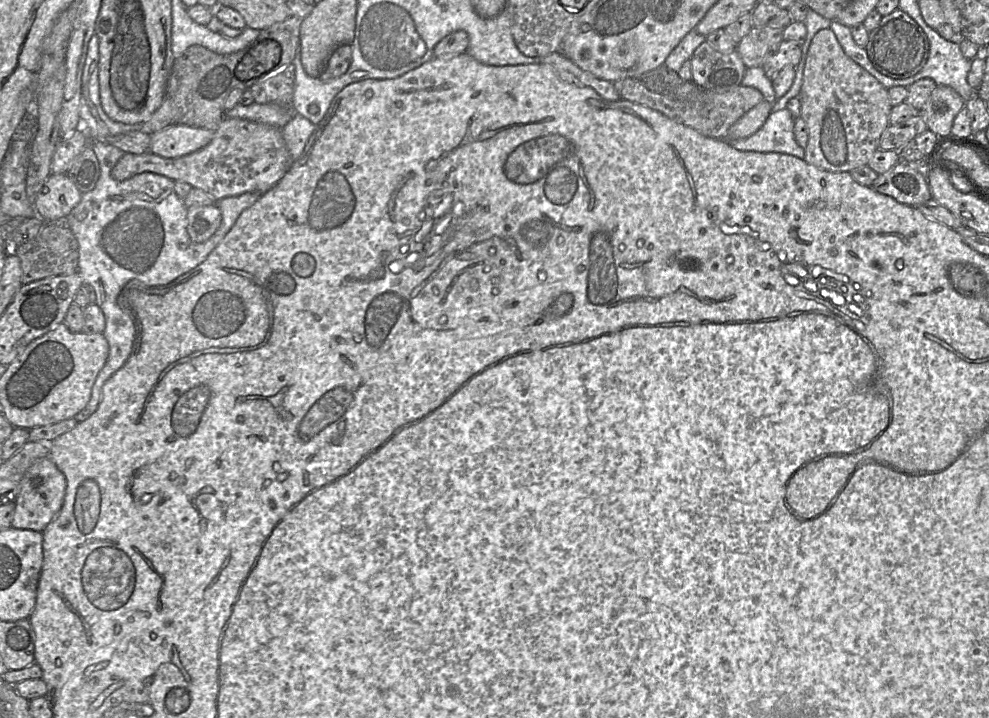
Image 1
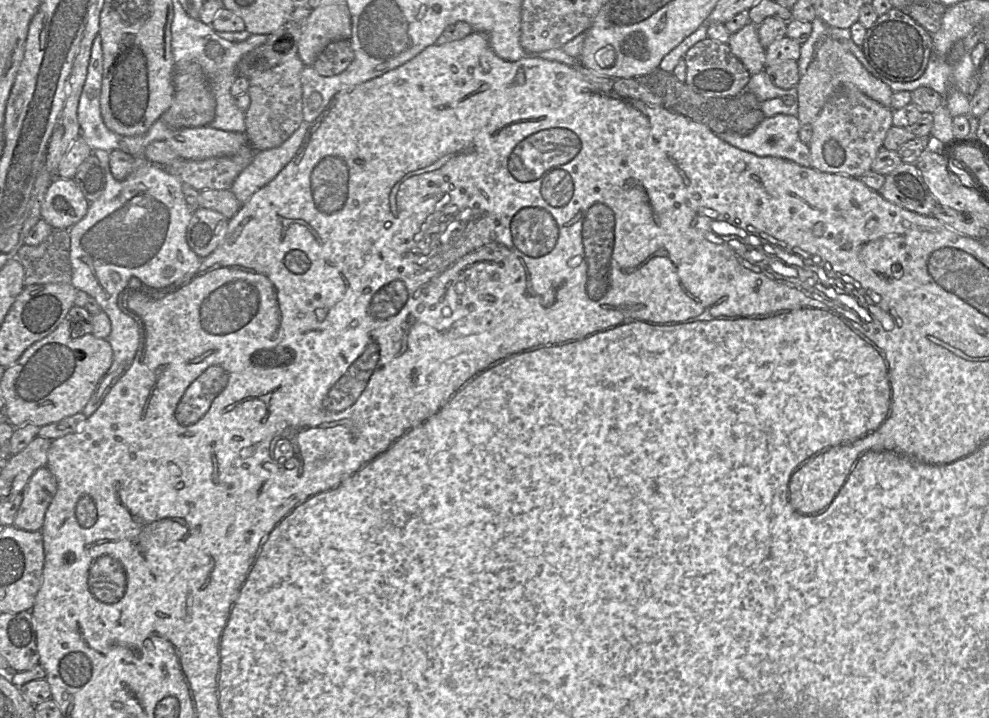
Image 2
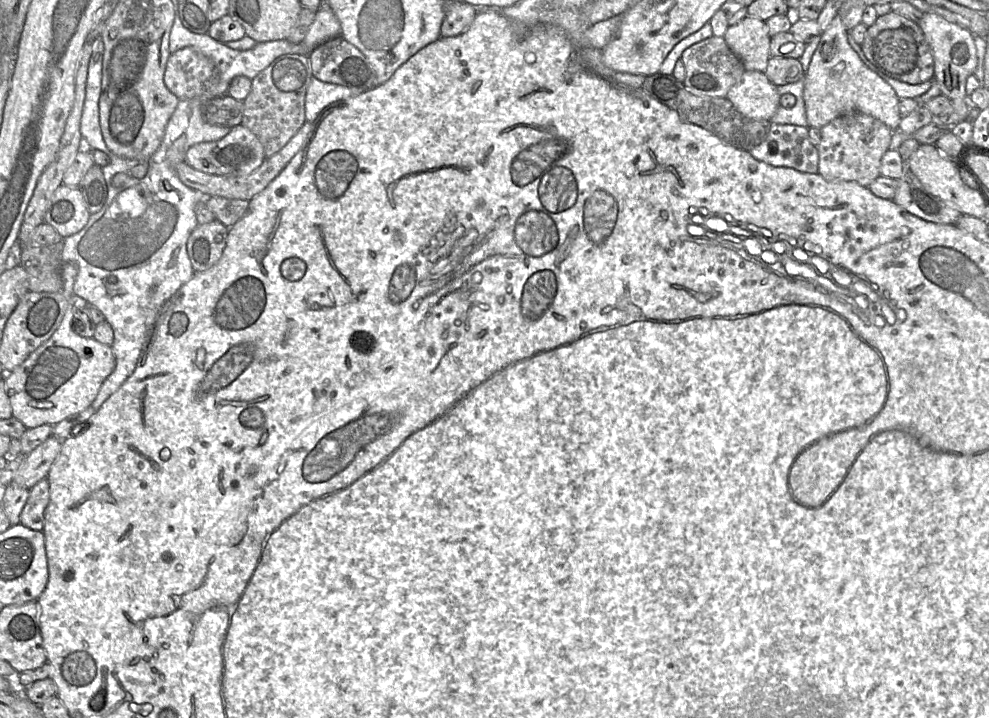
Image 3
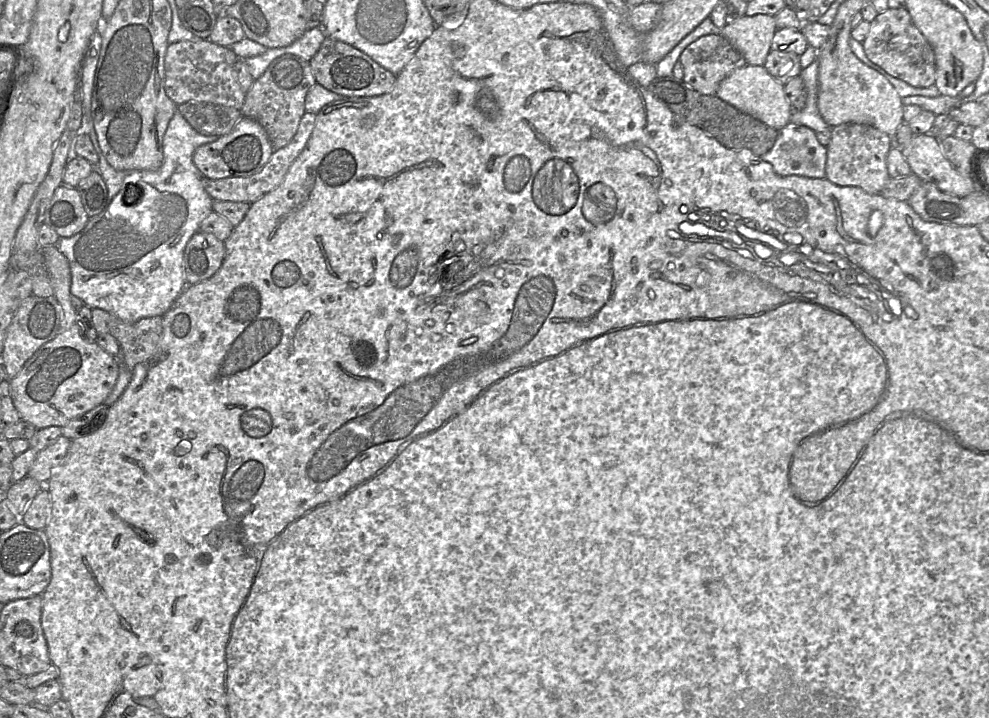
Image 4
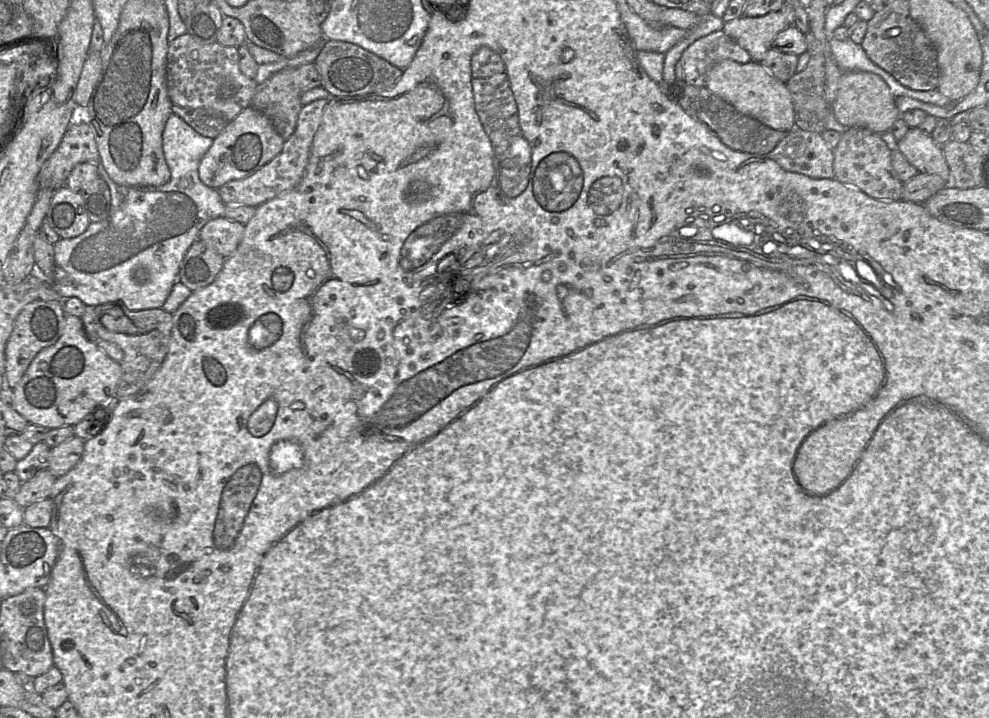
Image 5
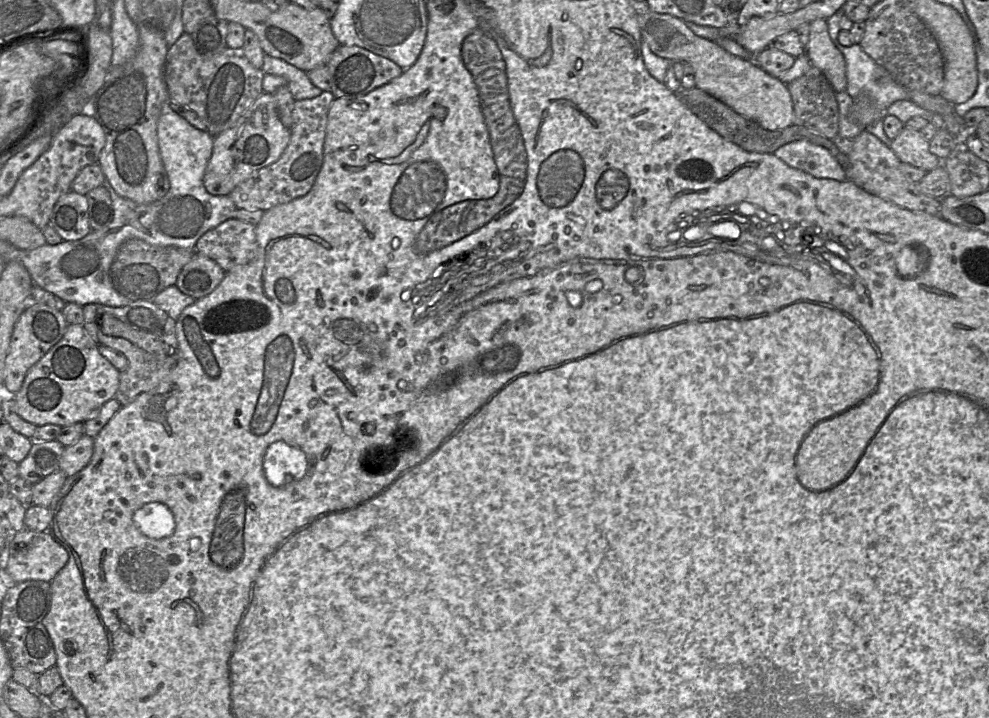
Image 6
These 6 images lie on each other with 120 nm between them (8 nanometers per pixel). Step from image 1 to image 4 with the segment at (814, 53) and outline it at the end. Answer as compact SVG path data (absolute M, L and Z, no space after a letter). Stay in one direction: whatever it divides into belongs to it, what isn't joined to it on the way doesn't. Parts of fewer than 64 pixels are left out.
M846 123L834 126L827 146L826 179L839 186L861 188L869 194L879 194L890 179L887 155L891 149L891 137L877 128Z

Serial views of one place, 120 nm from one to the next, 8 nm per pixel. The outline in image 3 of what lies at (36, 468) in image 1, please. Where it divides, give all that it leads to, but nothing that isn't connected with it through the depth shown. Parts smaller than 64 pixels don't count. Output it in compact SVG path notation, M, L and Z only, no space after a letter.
M40 480L29 491L29 497L20 515L20 524L33 530L43 530L44 513L49 503L49 482Z

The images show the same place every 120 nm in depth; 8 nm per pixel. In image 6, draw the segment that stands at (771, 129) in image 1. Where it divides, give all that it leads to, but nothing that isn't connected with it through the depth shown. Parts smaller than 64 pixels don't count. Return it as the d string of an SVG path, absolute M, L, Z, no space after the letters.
M808 140L788 143L773 154L792 168L802 170L815 178L848 180L840 159L826 148Z

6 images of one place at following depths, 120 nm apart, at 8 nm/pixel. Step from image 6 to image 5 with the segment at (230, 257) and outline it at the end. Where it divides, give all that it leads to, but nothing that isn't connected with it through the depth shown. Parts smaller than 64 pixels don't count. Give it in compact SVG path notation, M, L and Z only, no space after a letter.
M218 217L208 221L199 233L201 239L214 252L224 258L229 257L237 249L245 225L226 217Z

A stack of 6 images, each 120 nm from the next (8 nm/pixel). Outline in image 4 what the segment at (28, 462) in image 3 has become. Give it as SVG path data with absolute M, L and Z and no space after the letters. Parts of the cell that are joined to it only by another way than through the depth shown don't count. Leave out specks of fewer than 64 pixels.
M61 435L54 443L38 452L27 476L44 485L65 459L70 444L71 440Z

